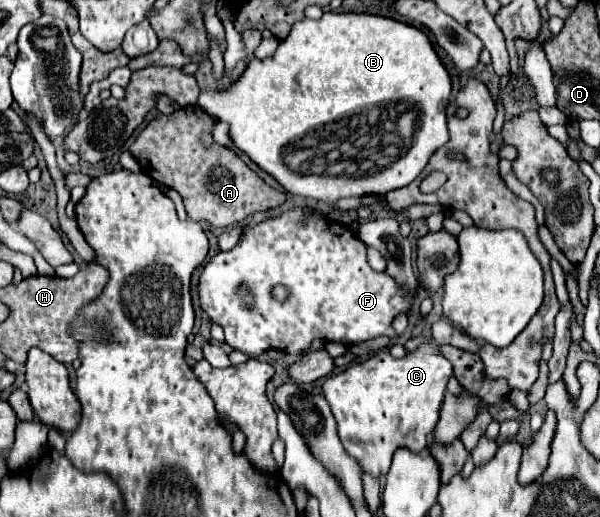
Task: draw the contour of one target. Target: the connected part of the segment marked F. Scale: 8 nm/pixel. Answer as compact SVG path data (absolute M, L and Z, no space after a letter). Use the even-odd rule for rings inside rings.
M293 208L293 210L287 210L283 214L279 214L277 218L269 218L253 228L245 228L243 234L239 236L235 248L231 248L229 252L219 252L215 254L203 268L201 276L199 276L199 284L197 284L197 290L199 290L199 304L201 304L201 310L209 316L209 320L213 324L219 324L225 332L225 344L229 344L233 350L239 350L247 356L261 356L263 352L275 348L275 350L283 350L287 354L293 354L293 356L301 356L303 350L307 350L311 346L313 340L323 340L323 342L339 342L339 344L359 344L359 342L365 342L365 340L371 340L371 338L377 338L377 336L389 336L389 338L395 338L395 330L393 330L393 320L397 314L409 314L411 308L413 308L413 300L415 300L415 294L417 290L407 290L403 286L399 286L389 274L379 274L375 272L369 262L367 262L367 246L365 242L361 242L351 230L349 226L345 224L339 224L339 222L333 222L329 220L325 214L321 214L319 210L311 210L311 212L305 212L305 208ZM275 286L285 286L289 290L289 298L279 302L273 298L273 288Z

